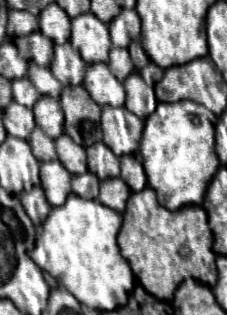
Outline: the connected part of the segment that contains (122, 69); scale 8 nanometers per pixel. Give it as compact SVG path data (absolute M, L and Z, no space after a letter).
M112 48L110 50L108 68L112 70L112 74L116 74L116 78L120 82L124 82L128 78L128 74L134 72L134 66L132 66L132 60L130 60L128 50L126 48Z

